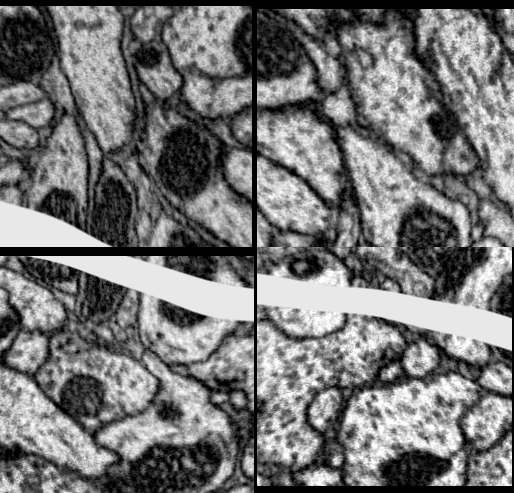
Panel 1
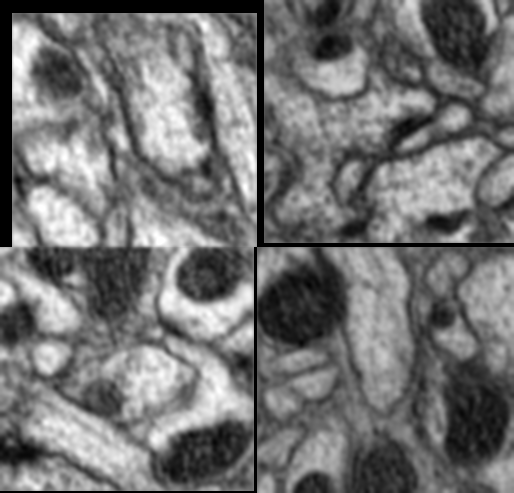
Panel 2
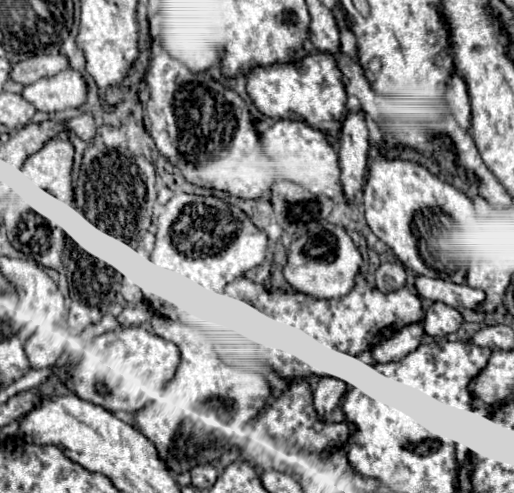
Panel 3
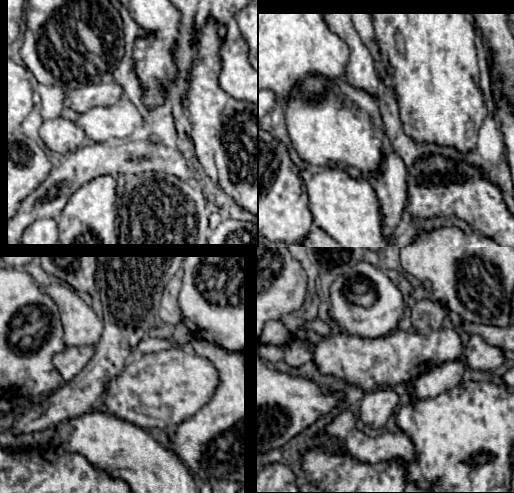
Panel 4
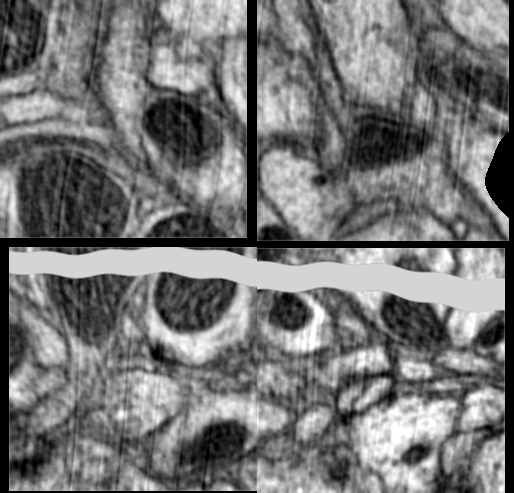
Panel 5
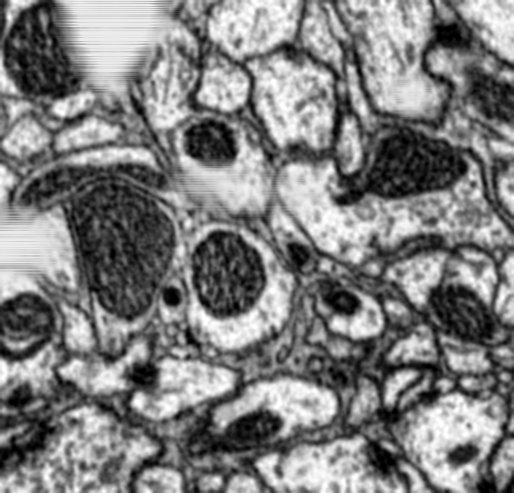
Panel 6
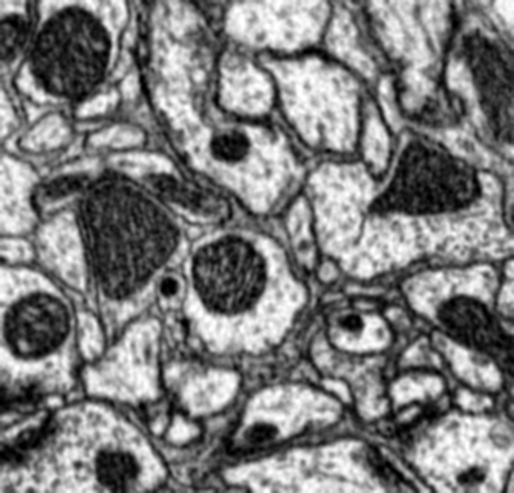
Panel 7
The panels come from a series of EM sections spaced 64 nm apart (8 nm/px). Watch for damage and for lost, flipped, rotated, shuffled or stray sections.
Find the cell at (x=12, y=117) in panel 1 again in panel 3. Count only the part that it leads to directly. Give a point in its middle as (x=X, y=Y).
(x=66, y=90)

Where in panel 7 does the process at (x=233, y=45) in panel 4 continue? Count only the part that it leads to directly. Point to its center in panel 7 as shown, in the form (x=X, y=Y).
(x=246, y=91)

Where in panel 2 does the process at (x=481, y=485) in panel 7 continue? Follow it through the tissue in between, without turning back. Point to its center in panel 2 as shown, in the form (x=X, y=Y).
(x=424, y=206)

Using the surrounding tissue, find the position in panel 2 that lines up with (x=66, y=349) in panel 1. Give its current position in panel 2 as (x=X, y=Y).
(x=80, y=349)

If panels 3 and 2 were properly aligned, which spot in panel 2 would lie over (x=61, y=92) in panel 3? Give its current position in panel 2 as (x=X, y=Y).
(x=331, y=381)

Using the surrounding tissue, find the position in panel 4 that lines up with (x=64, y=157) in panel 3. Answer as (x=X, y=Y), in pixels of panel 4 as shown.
(x=113, y=186)

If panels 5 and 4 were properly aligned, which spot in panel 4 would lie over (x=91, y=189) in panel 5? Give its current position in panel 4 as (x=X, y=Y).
(x=174, y=206)

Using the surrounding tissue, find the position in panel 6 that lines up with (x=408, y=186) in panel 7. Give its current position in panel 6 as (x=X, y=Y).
(x=385, y=170)

